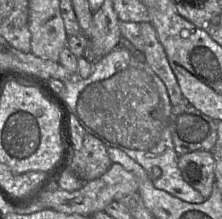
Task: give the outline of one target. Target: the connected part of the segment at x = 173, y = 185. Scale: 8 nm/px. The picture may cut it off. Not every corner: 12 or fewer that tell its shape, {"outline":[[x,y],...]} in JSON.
{"outline":[[117,47],[63,99],[86,133],[188,203],[172,104],[147,62]]}

